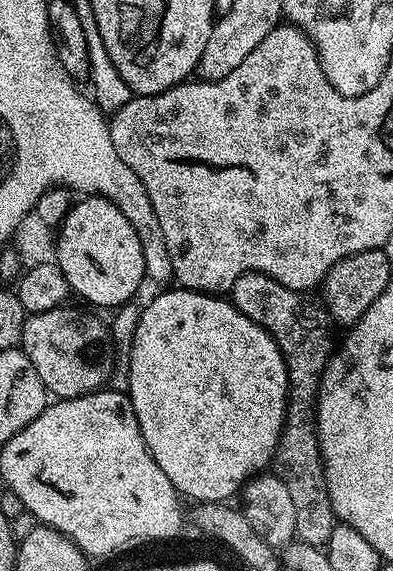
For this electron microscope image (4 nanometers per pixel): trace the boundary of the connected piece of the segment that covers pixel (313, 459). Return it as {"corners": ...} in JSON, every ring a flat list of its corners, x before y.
{"corners":[[259,272,239,276,231,291,233,306,239,308,247,320,255,320,255,324,263,327,283,352,289,377,289,407,272,465,277,466,275,475,287,486,291,496,296,537,312,546,324,547,338,521,329,507,325,465,317,439,317,393,325,366,335,349,335,323,324,305,316,297,309,297,313,296,287,288,279,284,279,280,271,280,271,276]]}

